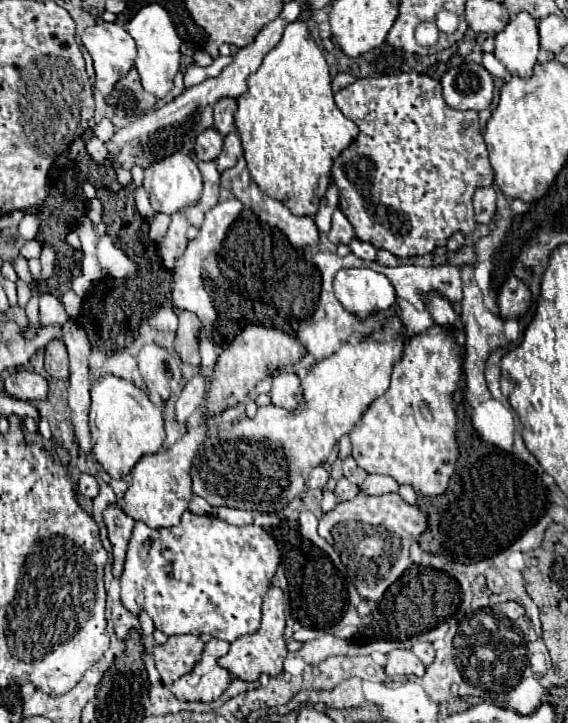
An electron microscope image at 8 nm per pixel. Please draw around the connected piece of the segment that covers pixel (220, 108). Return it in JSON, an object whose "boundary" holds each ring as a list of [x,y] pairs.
{"boundary":[[[223,97],[221,101],[217,101],[217,105],[215,105],[215,129],[221,135],[235,131],[235,123],[233,123],[235,109],[237,109],[237,101],[233,97]]]}

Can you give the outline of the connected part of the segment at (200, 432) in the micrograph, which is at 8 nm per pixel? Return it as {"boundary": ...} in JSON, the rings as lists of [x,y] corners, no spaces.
{"boundary":[[[201,427],[201,429],[189,429],[173,447],[169,447],[167,451],[159,451],[153,455],[145,455],[141,457],[129,477],[129,487],[123,495],[123,505],[121,509],[133,517],[135,521],[143,521],[145,525],[159,529],[159,527],[173,527],[179,523],[181,515],[187,511],[189,499],[193,497],[191,493],[191,463],[193,457],[201,445],[201,441],[205,441],[205,437],[215,431],[215,427]]]}

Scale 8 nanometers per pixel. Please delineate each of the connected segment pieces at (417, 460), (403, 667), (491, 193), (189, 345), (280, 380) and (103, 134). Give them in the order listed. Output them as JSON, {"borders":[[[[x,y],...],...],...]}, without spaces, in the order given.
{"borders":[[[[433,323],[427,331],[415,335],[407,347],[405,347],[405,355],[399,363],[395,363],[393,367],[393,377],[391,377],[391,387],[387,389],[385,395],[377,397],[371,407],[367,409],[367,413],[363,415],[361,419],[361,425],[355,425],[353,431],[349,433],[351,437],[351,445],[353,445],[353,459],[359,463],[359,467],[363,467],[367,473],[383,473],[383,475],[391,475],[399,485],[401,483],[409,483],[417,493],[421,495],[441,495],[445,489],[447,489],[447,483],[451,479],[451,475],[455,473],[455,463],[459,459],[459,447],[457,447],[457,437],[455,437],[455,425],[457,425],[457,415],[455,415],[455,407],[453,407],[453,393],[457,389],[457,383],[461,379],[461,349],[455,341],[455,335],[453,335],[453,329],[451,327],[445,327],[445,325],[437,325]]],[[[395,649],[395,651],[391,651],[387,655],[385,673],[389,677],[393,677],[393,675],[417,675],[417,677],[423,677],[425,665],[415,657],[415,653],[411,649]]],[[[481,187],[473,195],[473,207],[475,207],[475,219],[477,223],[489,223],[497,211],[495,207],[495,189],[493,187]]],[[[181,311],[178,315],[178,328],[175,335],[175,350],[182,362],[200,366],[198,332],[200,321],[191,311]]],[[[277,373],[273,377],[273,387],[271,387],[271,401],[277,407],[283,409],[295,409],[301,401],[301,389],[299,389],[299,377],[295,373]]],[[[103,119],[99,125],[93,127],[93,131],[101,141],[109,141],[109,137],[113,137],[113,133],[115,133],[115,127],[109,119]]]]}

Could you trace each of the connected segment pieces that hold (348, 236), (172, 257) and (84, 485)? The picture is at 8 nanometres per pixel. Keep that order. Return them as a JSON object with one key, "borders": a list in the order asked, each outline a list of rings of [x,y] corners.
{"borders":[[[[337,209],[337,211],[333,213],[333,221],[331,221],[331,229],[329,229],[327,237],[329,237],[329,241],[333,241],[335,245],[339,245],[339,243],[347,243],[347,245],[349,245],[351,239],[355,237],[351,223],[349,223],[347,217],[341,213],[341,209]]],[[[183,211],[173,213],[171,215],[171,225],[169,225],[165,237],[159,243],[159,257],[163,259],[163,265],[167,269],[173,269],[175,261],[185,253],[187,243],[189,243],[187,229],[189,229],[189,223],[185,219],[185,213]]],[[[81,475],[79,477],[79,491],[83,493],[83,495],[87,495],[87,497],[97,497],[97,493],[99,493],[99,483],[97,483],[97,479],[93,477],[93,475]]]]}

